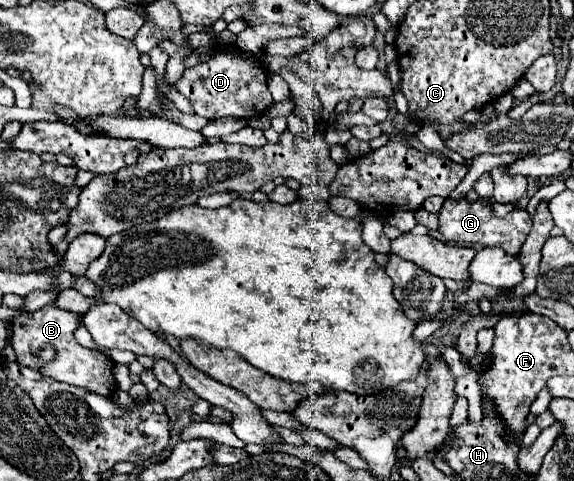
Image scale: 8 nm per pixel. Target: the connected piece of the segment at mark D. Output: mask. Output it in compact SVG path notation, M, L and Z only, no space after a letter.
M234 48L232 52L218 50L208 62L186 68L180 80L176 82L176 90L182 92L186 98L190 98L196 114L208 120L218 120L222 116L250 120L254 116L264 114L274 102L266 78L268 70L246 56L242 58L242 52L238 48Z

